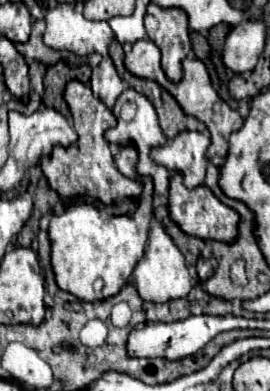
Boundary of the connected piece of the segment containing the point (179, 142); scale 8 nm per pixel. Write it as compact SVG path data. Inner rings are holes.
M184 130L164 146L152 148L150 156L156 164L166 166L168 170L180 170L184 174L184 184L188 188L196 188L204 184L206 176L206 150L210 146L210 134Z

